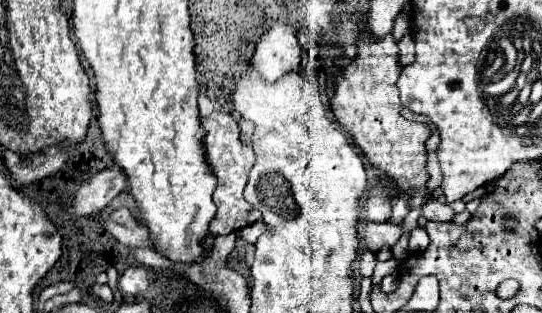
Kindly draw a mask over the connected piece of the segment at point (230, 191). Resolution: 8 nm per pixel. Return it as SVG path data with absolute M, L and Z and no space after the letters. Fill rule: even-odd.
M212 112L208 118L202 120L202 126L206 130L204 146L206 146L208 162L214 170L214 174L216 174L216 178L218 178L218 186L216 186L216 192L214 192L214 204L218 208L218 214L216 214L214 222L210 224L210 232L214 236L224 236L224 234L238 232L240 228L250 226L250 224L260 220L260 212L256 208L252 208L242 196L244 186L248 182L248 174L254 166L254 152L252 152L250 146L246 146L240 140L240 128L230 114Z

